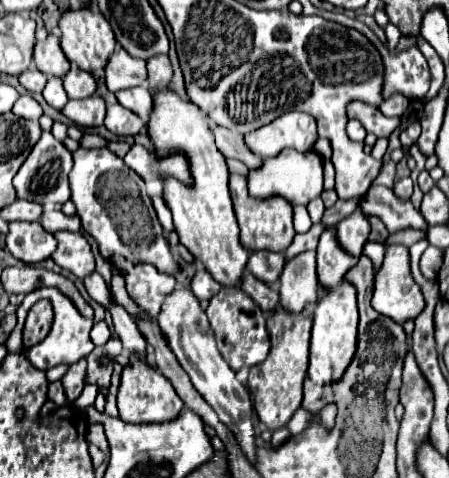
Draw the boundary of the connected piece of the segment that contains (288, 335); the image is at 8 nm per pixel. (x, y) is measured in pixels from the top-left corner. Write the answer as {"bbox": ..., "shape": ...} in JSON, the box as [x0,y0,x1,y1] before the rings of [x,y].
{"bbox":[248,313,312,431],"shape":[[[274,313],[268,319],[268,335],[272,347],[266,361],[250,371],[248,389],[254,397],[254,409],[258,413],[258,419],[270,431],[286,427],[286,423],[302,403],[302,379],[306,377],[308,369],[310,327],[312,327],[310,313],[300,313],[300,317],[292,317],[290,313]]]}

